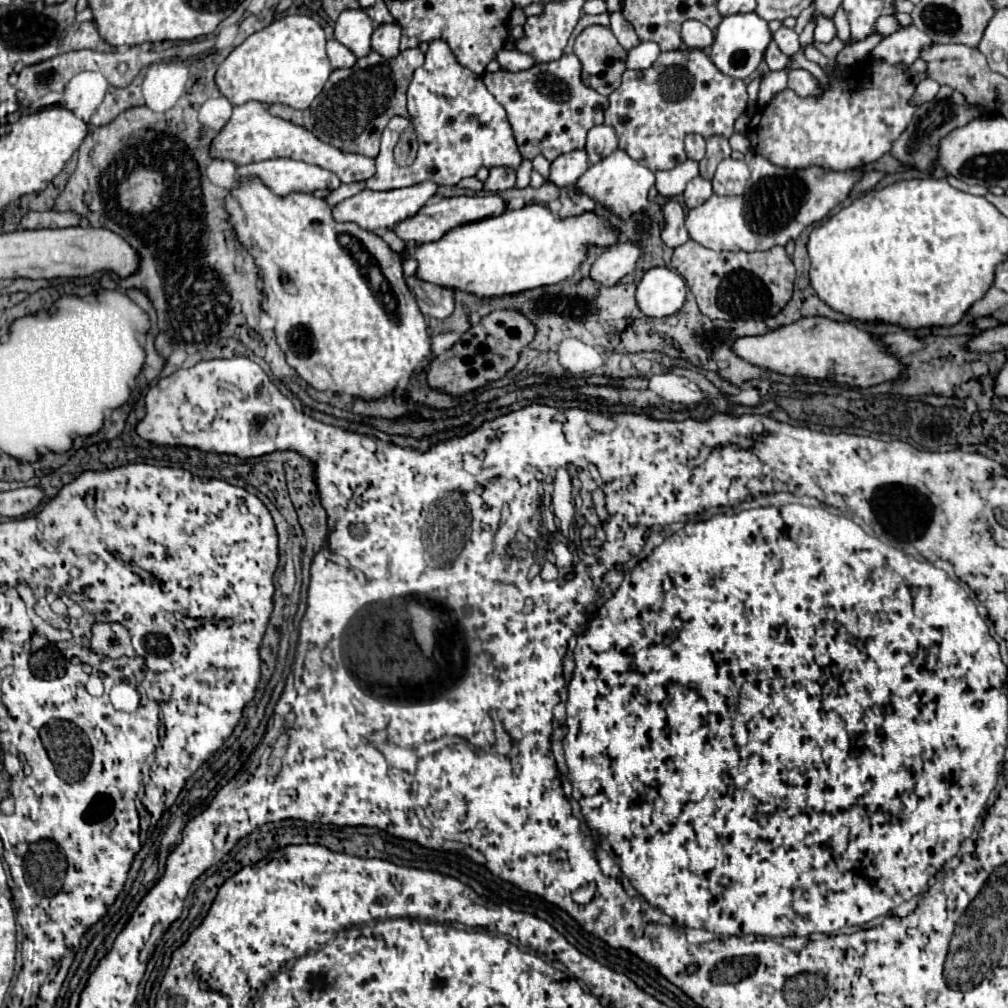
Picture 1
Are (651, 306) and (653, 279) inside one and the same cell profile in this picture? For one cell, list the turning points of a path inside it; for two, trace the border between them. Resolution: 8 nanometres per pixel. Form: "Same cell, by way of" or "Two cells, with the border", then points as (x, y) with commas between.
Same cell, by way of (658, 293)

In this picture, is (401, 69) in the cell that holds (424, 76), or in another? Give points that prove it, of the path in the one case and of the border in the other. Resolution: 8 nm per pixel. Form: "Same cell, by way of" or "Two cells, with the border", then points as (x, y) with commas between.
Two cells, with the border (380, 146), (381, 137), (388, 122), (394, 116), (409, 117), (407, 111), (407, 89), (412, 81), (414, 72), (424, 65), (425, 53)

